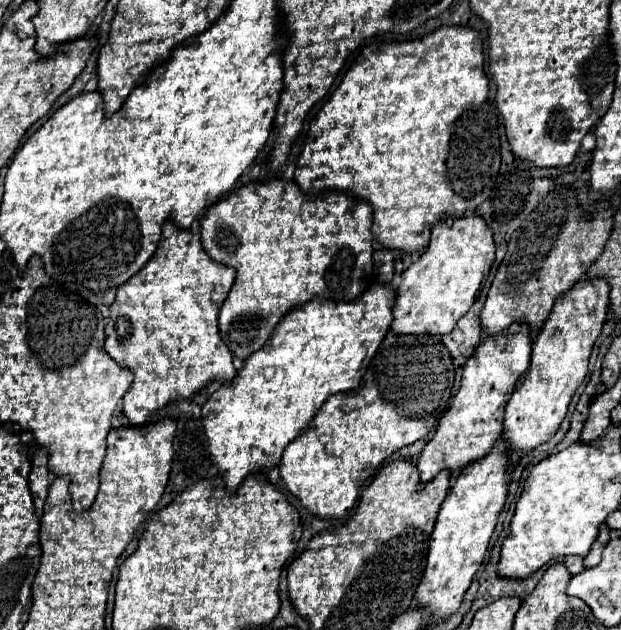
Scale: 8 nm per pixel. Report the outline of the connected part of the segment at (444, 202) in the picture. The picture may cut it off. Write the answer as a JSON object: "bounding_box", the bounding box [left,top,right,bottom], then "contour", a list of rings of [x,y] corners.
{"bounding_box":[294,27,500,253],"contour":[[[440,27],[440,29],[432,31],[430,35],[424,35],[422,39],[414,39],[414,41],[406,41],[406,43],[370,43],[370,45],[362,47],[354,65],[342,77],[340,87],[332,93],[332,97],[324,103],[324,107],[312,119],[310,131],[308,131],[308,143],[302,149],[298,163],[296,163],[294,181],[308,199],[316,197],[320,191],[332,189],[338,193],[354,195],[354,197],[370,203],[372,211],[374,211],[372,233],[384,247],[396,249],[402,253],[422,251],[428,245],[432,225],[436,225],[440,221],[446,221],[448,225],[452,225],[454,219],[474,213],[476,207],[490,197],[494,179],[500,169],[500,137],[498,137],[496,111],[492,105],[486,103],[486,99],[488,99],[488,77],[484,73],[482,37],[478,31],[472,31],[468,27]]]}

